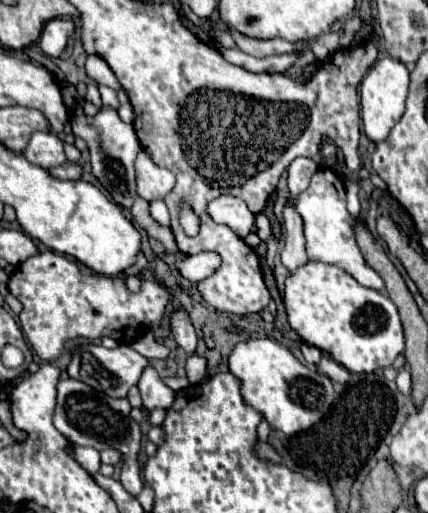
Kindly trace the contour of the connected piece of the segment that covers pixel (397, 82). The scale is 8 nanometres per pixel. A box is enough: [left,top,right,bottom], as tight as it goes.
[361,58,409,144]

